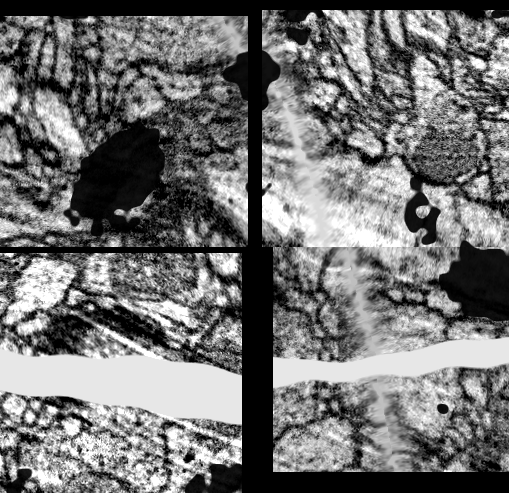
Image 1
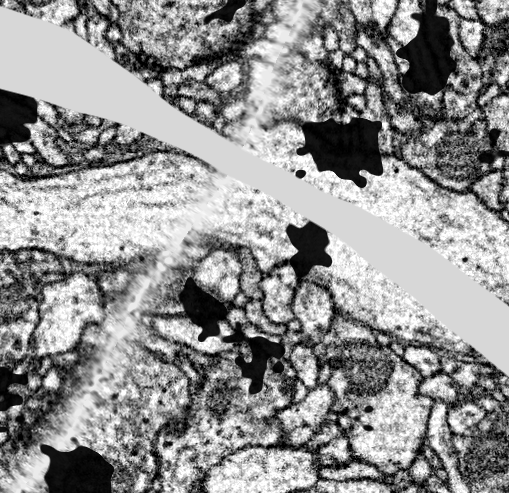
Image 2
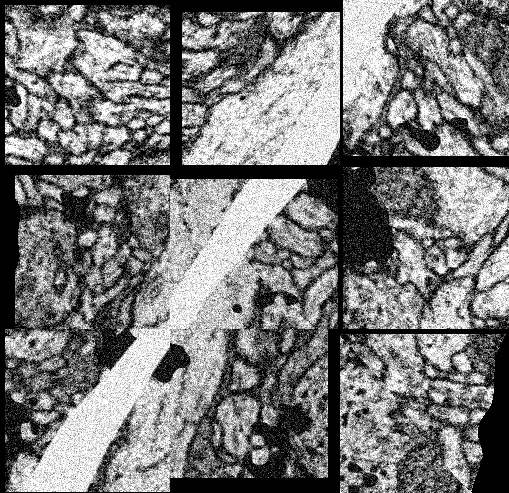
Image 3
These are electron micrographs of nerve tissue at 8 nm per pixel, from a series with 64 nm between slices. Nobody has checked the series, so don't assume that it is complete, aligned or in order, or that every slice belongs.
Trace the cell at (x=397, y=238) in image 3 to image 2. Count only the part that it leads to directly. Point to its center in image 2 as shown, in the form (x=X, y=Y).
(x=300, y=421)

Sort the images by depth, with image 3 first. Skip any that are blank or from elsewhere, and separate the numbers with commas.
3, 2, 1

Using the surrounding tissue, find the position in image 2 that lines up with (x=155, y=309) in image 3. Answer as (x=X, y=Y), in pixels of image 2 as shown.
(x=156, y=174)

